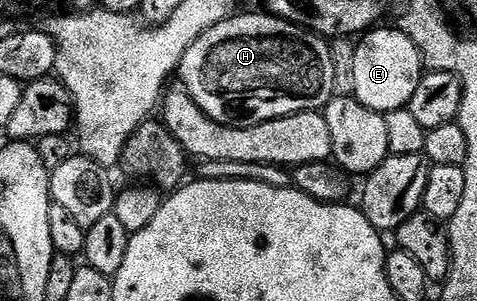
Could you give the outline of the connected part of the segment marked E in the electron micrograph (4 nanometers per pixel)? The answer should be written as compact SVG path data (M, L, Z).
M379 25L363 34L357 40L358 48L354 51L354 88L352 94L354 98L368 109L373 111L395 111L401 107L409 108L412 101L412 93L416 93L416 85L420 85L424 74L424 64L422 62L422 54L417 45L412 41L412 37L408 37L406 32L397 26L386 27L387 25Z

